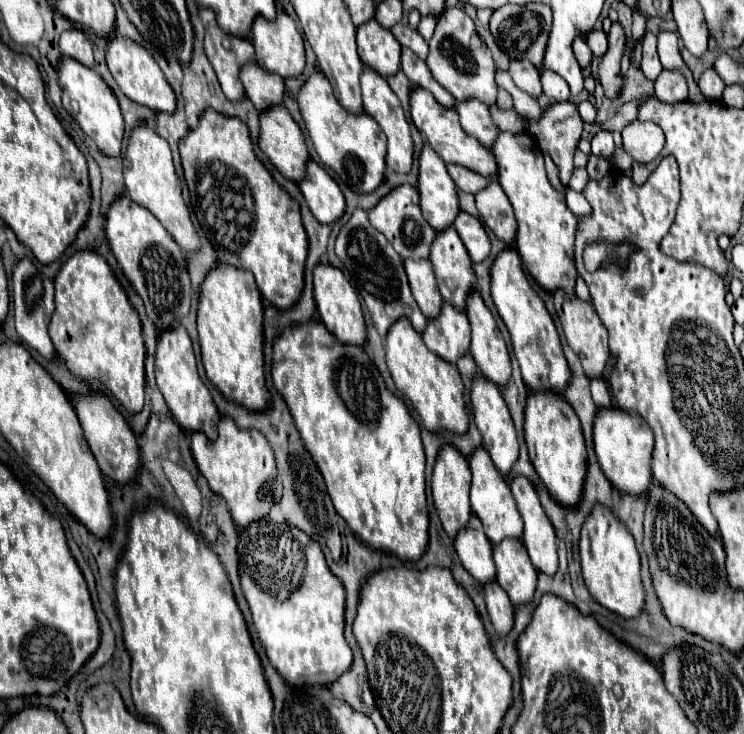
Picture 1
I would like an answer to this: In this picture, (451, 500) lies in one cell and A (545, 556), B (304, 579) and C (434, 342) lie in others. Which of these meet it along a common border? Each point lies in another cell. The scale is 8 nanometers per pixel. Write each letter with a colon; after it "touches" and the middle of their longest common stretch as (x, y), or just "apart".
A: apart
B: apart
C: apart

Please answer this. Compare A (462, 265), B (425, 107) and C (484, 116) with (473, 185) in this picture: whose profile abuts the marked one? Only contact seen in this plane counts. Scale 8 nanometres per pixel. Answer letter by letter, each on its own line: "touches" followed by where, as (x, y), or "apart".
A: apart
B: touches (469, 169)
C: apart

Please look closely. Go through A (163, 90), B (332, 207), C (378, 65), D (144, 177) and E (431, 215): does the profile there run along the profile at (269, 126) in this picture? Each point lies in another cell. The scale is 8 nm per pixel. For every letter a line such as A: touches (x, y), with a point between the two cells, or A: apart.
A: apart
B: touches (305, 172)
C: apart
D: apart
E: apart

